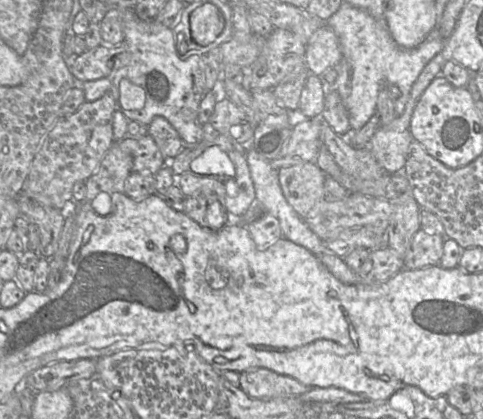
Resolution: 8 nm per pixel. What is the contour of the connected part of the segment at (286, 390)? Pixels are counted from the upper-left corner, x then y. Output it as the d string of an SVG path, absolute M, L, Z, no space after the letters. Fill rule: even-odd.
M251 368L241 372L239 387L253 399L299 396L312 388L265 368Z

